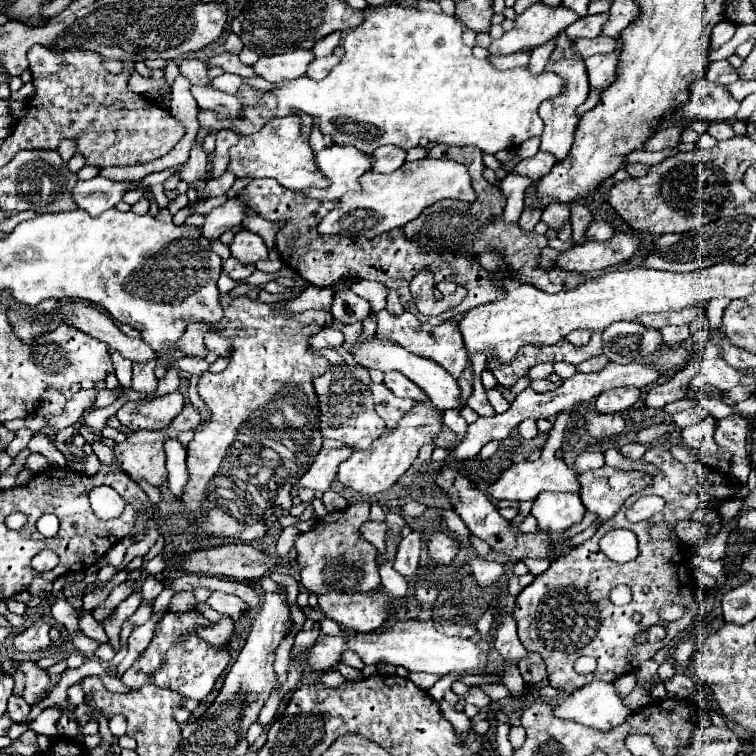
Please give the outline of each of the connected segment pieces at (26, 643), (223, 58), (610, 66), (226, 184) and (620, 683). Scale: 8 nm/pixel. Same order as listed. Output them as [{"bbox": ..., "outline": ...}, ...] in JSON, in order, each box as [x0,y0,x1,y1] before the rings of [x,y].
[{"bbox":[14,621,52,653],"outline":[[[34,621],[28,629],[18,633],[14,637],[14,649],[24,651],[24,653],[34,653],[34,651],[44,651],[52,645],[48,637],[50,627],[44,621]]]},{"bbox":[208,53,256,79],"outline":[[[220,53],[220,55],[214,55],[210,61],[208,61],[208,67],[222,67],[226,73],[234,73],[242,79],[248,79],[248,77],[256,77],[254,69],[244,65],[238,55],[232,55],[232,53]]]},{"bbox":[576,53,618,116],"outline":[[[602,53],[602,55],[594,55],[590,59],[586,59],[586,69],[590,75],[590,95],[588,99],[578,107],[576,115],[582,116],[586,111],[590,111],[600,93],[616,79],[616,61],[618,61],[618,53]]]},{"bbox":[204,171,236,197],"outline":[[[226,171],[224,175],[216,177],[216,179],[210,179],[206,185],[204,185],[204,195],[206,197],[218,197],[218,195],[226,195],[226,191],[234,185],[236,181],[236,175]]]},{"bbox":[614,673,636,699],"outline":[[[630,673],[630,675],[622,675],[620,679],[616,679],[614,681],[614,687],[616,687],[616,691],[618,691],[618,695],[624,699],[626,695],[630,695],[632,693],[632,689],[636,687],[636,677]]]}]

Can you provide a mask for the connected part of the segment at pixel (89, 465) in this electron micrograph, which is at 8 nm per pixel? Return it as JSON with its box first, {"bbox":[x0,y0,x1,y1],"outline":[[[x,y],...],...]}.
{"bbox":[79,453,101,477],"outline":[[[94,453],[87,455],[84,458],[81,458],[79,462],[84,463],[85,474],[88,475],[89,477],[94,476],[98,472],[98,469],[100,468],[101,465],[99,459]]]}

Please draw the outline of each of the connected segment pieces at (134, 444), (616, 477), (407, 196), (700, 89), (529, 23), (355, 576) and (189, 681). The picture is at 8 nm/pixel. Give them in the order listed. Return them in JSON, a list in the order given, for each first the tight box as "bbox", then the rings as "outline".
[{"bbox":[114,429,168,487],"outline":[[[168,429],[164,431],[138,431],[126,437],[124,443],[114,447],[116,465],[128,473],[132,481],[148,481],[154,487],[166,485],[166,453],[164,441],[168,439]]]},{"bbox":[578,465,652,523],"outline":[[[606,465],[602,469],[580,473],[578,481],[582,485],[580,497],[584,507],[596,513],[598,521],[604,523],[618,513],[630,495],[648,487],[652,477],[642,471],[620,471]]]},{"bbox":[318,157,476,237],"outline":[[[426,157],[422,161],[404,163],[398,171],[390,175],[382,175],[376,171],[368,171],[360,177],[360,191],[352,191],[342,197],[340,207],[330,211],[318,231],[336,233],[342,237],[376,237],[384,231],[392,231],[396,227],[404,227],[408,221],[416,219],[426,207],[434,205],[442,199],[460,199],[460,201],[476,201],[476,193],[470,185],[468,169],[456,161],[442,161]]]},{"bbox":[672,77,740,121],"outline":[[[702,77],[692,85],[692,97],[686,107],[680,107],[672,117],[728,121],[734,119],[738,107],[740,101],[736,101],[724,85],[716,85]]]},{"bbox":[488,1,578,55],"outline":[[[538,1],[524,13],[516,15],[514,29],[492,41],[488,51],[492,55],[510,55],[524,49],[534,49],[556,37],[574,21],[578,21],[578,13],[566,9],[564,5],[550,7]]]},{"bbox":[296,503,380,595],"outline":[[[350,503],[346,509],[328,513],[318,519],[308,533],[302,533],[296,541],[300,583],[316,595],[322,593],[362,593],[380,587],[380,575],[376,567],[376,547],[360,537],[360,525],[370,519],[370,503]]]},{"bbox":[122,609,230,701],"outline":[[[196,609],[186,613],[166,611],[154,629],[150,645],[138,655],[134,665],[124,673],[122,683],[126,683],[132,689],[140,689],[144,685],[158,685],[164,689],[178,691],[188,699],[202,701],[212,691],[216,679],[230,661],[230,651],[226,645],[214,647],[196,635],[196,629],[206,625],[210,625],[210,621]]]}]

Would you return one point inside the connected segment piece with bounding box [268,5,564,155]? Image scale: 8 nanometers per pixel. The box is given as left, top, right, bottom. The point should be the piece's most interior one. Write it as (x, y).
(397, 74)

